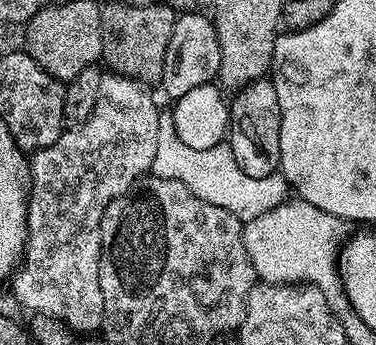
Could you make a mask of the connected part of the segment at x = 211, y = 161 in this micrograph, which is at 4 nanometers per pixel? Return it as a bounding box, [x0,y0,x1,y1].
[152,112,291,221]

